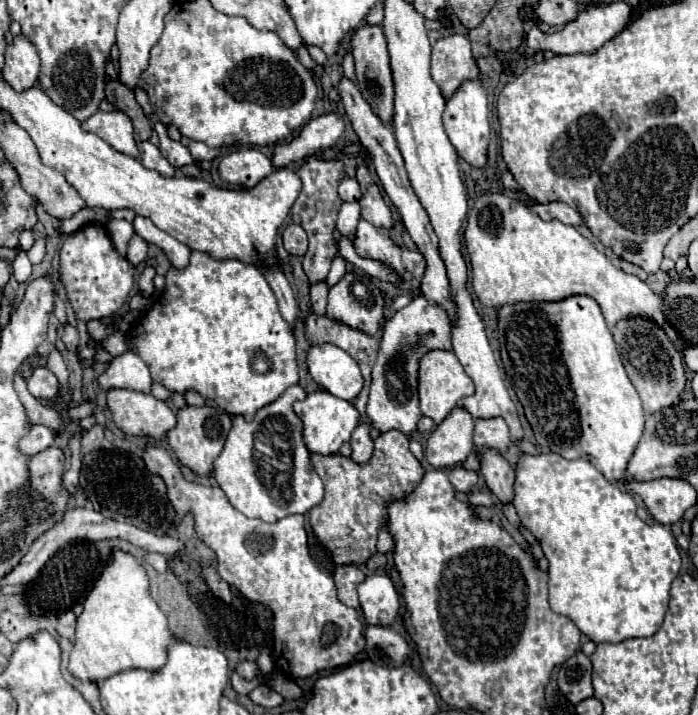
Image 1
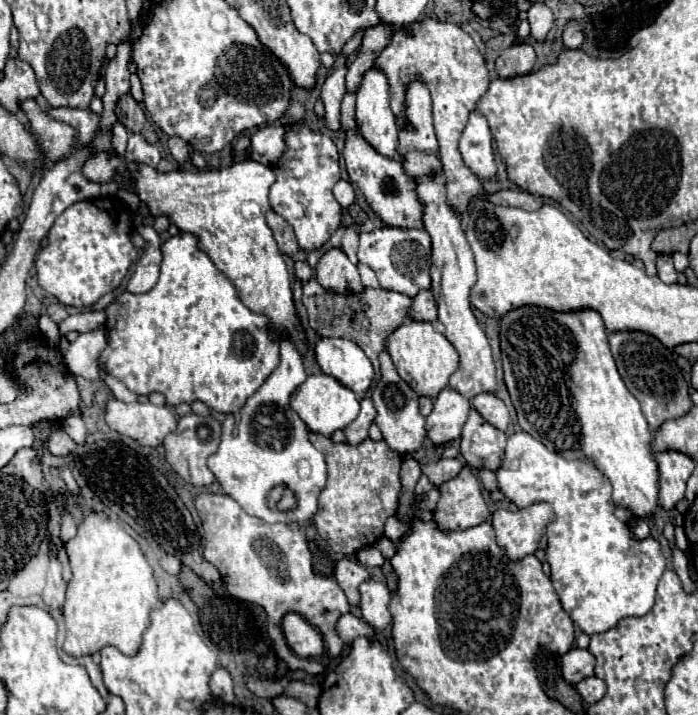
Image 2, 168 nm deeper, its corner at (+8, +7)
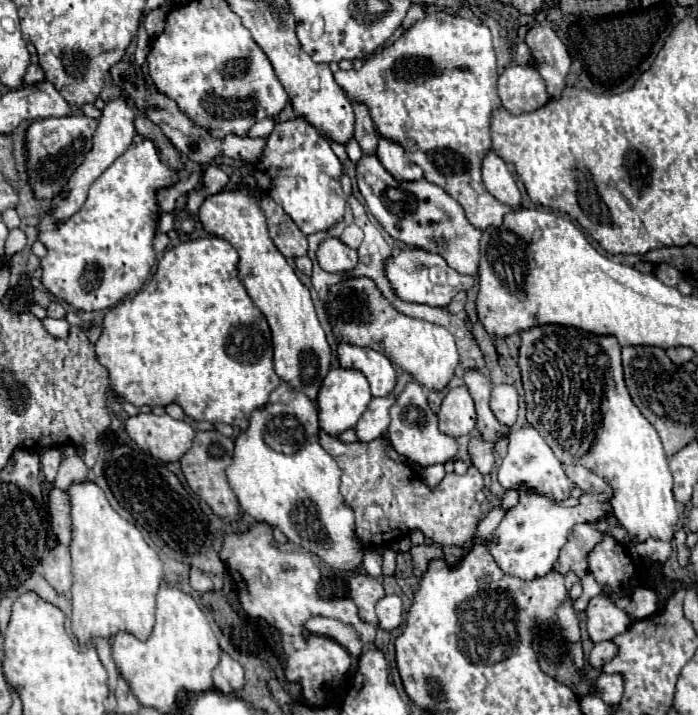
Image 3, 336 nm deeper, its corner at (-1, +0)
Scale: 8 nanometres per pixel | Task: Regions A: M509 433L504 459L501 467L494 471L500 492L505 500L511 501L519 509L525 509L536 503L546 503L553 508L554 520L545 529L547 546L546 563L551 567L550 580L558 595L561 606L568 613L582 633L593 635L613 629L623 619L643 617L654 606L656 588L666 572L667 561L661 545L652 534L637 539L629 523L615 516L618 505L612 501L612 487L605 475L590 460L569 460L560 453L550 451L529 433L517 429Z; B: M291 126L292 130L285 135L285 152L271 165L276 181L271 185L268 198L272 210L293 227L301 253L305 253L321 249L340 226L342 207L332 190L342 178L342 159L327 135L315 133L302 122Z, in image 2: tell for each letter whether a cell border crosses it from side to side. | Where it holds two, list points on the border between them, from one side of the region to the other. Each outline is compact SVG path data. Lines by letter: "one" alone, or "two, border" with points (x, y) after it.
A: one
B: one

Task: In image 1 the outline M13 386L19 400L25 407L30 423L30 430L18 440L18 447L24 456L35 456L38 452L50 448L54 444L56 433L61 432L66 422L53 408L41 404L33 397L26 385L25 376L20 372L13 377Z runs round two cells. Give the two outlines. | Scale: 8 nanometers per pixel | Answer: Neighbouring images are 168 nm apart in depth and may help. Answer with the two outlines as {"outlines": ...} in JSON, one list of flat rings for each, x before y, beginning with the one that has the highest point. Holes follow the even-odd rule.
{"outlines":[[[20,372,14,375,13,386,15,387,17,396,19,396,19,400,21,400,25,407,25,413,27,413,30,425,43,425,56,433,63,430,67,423,62,419,62,416,53,410,53,408,48,408,41,404,40,400,36,400,30,394,25,376]],[[30,425,30,430,18,440,19,451,24,456,35,456,54,444,55,435,56,432,43,425]]]}

